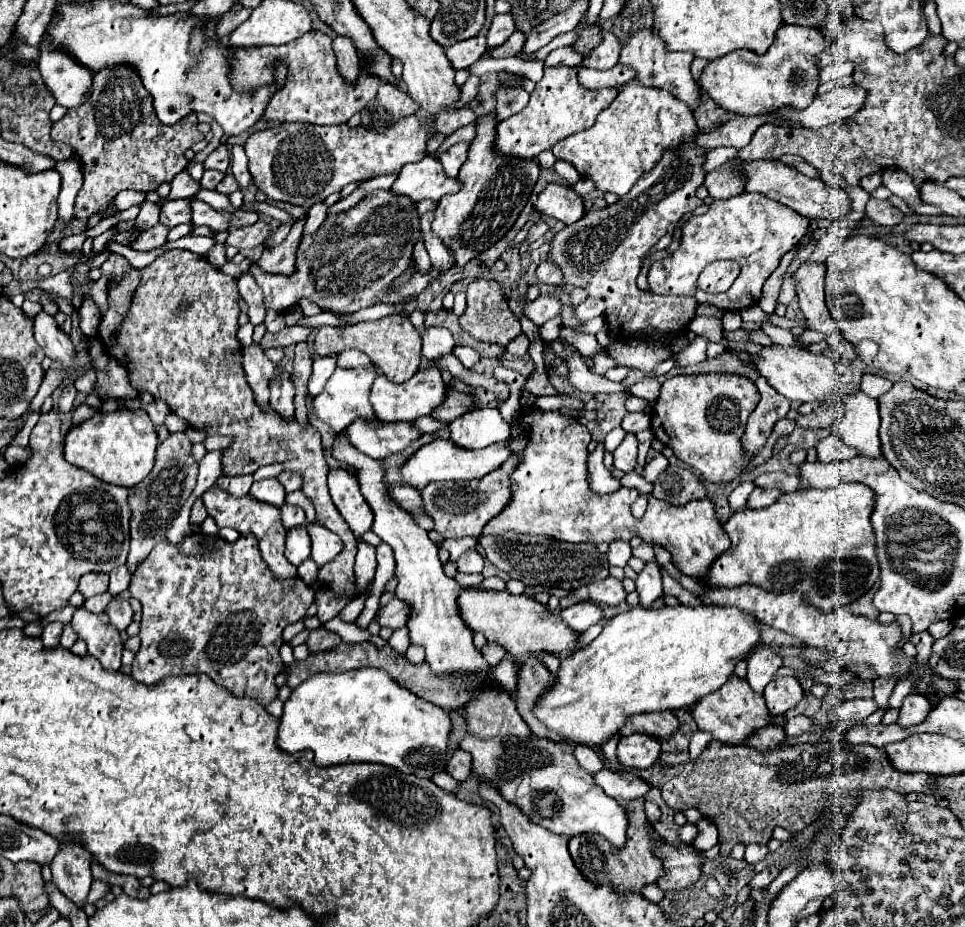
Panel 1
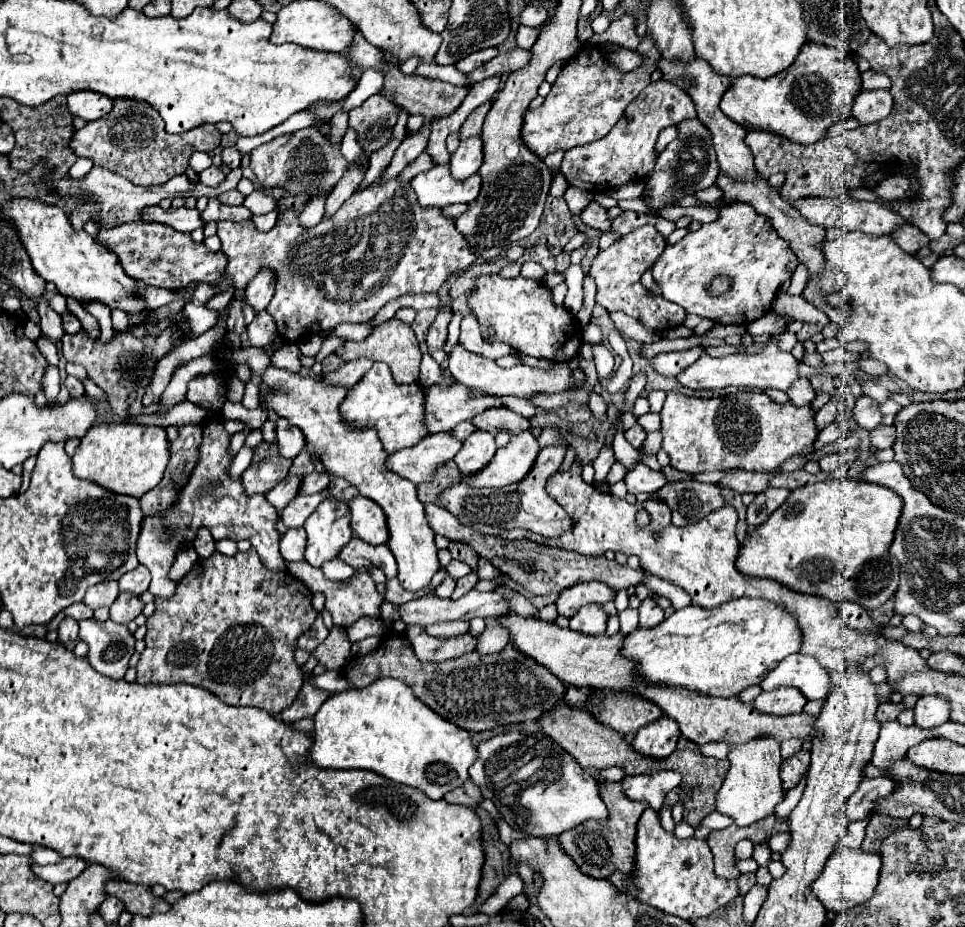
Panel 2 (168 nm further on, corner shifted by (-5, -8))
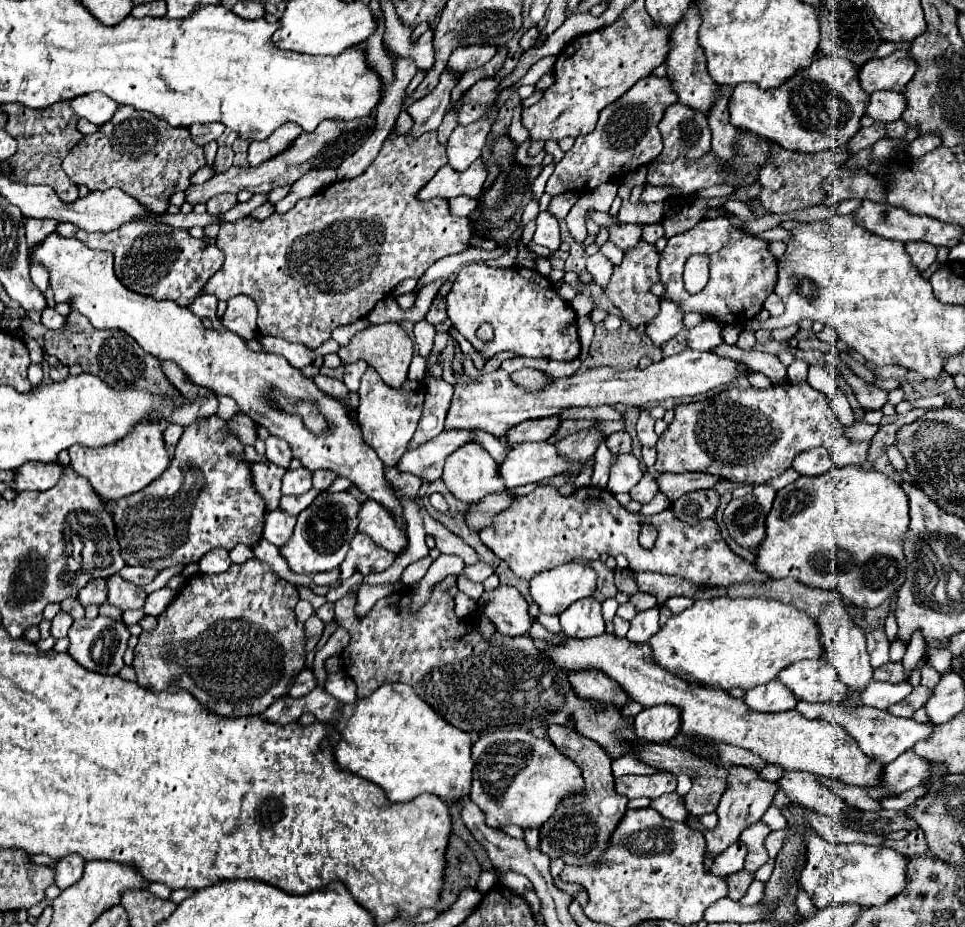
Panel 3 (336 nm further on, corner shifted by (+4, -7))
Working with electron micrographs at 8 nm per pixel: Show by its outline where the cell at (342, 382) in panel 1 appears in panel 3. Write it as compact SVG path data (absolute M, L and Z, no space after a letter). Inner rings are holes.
M369 366L361 376L361 386L357 394L359 394L357 418L363 428L363 438L377 452L377 456L383 460L385 466L395 466L397 458L401 458L401 454L407 450L417 430L417 420L421 416L425 398L425 386L421 382L407 380L401 388L391 388L379 378L377 370Z

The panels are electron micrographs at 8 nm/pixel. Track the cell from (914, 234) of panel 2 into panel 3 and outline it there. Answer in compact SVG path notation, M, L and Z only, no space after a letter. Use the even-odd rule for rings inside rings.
M905 242L905 250L911 256L913 264L919 268L919 272L927 270L937 258L937 248L929 246L927 242Z

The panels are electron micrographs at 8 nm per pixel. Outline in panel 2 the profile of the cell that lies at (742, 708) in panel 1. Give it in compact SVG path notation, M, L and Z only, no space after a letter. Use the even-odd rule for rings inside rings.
M758 737L748 741L746 745L732 747L730 755L730 771L722 789L716 795L716 809L734 819L738 827L748 827L754 821L760 821L774 813L774 807L784 799L782 779L780 779L780 743L770 737Z

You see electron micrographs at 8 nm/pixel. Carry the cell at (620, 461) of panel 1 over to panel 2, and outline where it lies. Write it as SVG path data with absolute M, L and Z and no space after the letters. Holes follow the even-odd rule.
M638 463L628 475L626 475L626 485L628 485L628 493L632 495L640 495L640 493L656 493L660 491L668 481L662 473L652 471L650 467L646 467L644 463Z

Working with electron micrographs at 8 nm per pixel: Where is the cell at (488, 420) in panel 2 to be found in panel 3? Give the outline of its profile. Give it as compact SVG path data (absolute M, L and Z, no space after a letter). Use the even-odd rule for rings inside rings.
M541 418L541 420L525 420L519 426L507 430L507 442L541 442L547 440L559 426L559 418Z

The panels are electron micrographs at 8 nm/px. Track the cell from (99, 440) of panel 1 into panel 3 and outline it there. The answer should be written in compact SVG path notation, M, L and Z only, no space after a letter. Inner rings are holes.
M151 422L137 424L125 438L121 438L111 446L85 448L75 444L69 448L69 454L71 454L71 468L83 478L87 478L93 490L103 500L119 500L129 494L135 494L137 490L149 486L155 478L159 478L161 472L165 472L171 462L163 442L163 432L157 424Z

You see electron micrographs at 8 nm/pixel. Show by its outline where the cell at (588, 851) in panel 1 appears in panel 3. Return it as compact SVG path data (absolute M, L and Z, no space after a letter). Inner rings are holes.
M571 724L549 726L547 734L551 742L557 746L557 750L561 750L581 768L585 778L585 794L577 798L565 798L565 802L561 802L561 810L557 810L557 818L551 818L549 822L545 822L545 826L541 826L539 850L549 854L549 858L565 860L565 864L569 866L591 866L599 862L599 858L607 850L609 838L619 826L629 800L621 798L615 792L611 758L597 742L581 736Z

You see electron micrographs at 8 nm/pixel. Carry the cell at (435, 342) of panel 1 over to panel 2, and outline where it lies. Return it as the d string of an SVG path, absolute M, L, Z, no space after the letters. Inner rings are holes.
M450 307L440 309L440 313L438 313L438 317L434 319L434 323L430 325L430 331L428 331L428 337L426 337L428 351L434 351L434 349L442 349L442 347L444 347L450 319L452 319L452 309L450 309Z

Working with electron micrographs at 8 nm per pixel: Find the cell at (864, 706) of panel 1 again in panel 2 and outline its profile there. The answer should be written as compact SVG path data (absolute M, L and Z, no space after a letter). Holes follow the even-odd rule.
M888 701L888 703L882 703L880 707L878 707L878 711L876 711L876 719L880 721L880 723L884 723L884 721L894 721L894 719L898 719L898 715L904 711L904 705L902 703L892 703L892 701Z

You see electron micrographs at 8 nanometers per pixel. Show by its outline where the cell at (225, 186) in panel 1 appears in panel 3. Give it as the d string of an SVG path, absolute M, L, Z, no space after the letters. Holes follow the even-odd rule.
M221 194L221 196L215 196L207 202L207 212L209 214L223 214L223 212L231 210L235 204L237 204L235 194Z

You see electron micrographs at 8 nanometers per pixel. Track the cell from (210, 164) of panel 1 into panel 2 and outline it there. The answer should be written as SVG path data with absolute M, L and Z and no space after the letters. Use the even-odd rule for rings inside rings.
M228 147L228 149L224 149L222 151L222 159L224 159L224 163L230 167L230 169L236 169L238 165L240 165L240 151L236 149L236 147Z

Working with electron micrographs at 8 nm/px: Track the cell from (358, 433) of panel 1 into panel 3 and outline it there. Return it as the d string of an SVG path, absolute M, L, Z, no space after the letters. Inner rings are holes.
M443 430L439 436L433 440L407 450L401 460L397 462L399 472L411 472L419 476L421 480L433 482L441 478L443 472L443 462L449 454L453 454L459 446L467 444L473 440L469 430Z

